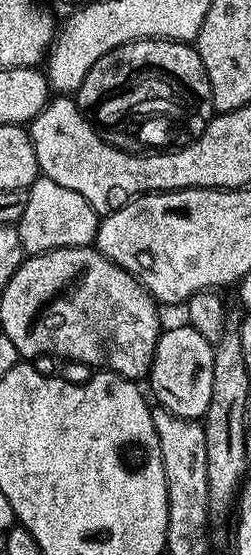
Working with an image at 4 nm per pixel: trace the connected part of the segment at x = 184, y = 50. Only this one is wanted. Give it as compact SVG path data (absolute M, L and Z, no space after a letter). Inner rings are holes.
M137 40L131 44L121 44L116 50L108 50L104 58L99 58L96 66L84 74L84 82L80 82L76 93L77 104L94 104L102 92L110 92L114 84L122 84L138 64L158 64L158 83L168 88L172 82L181 84L183 91L193 93L191 98L195 103L209 103L210 83L204 70L204 62L200 62L197 47L180 40Z

